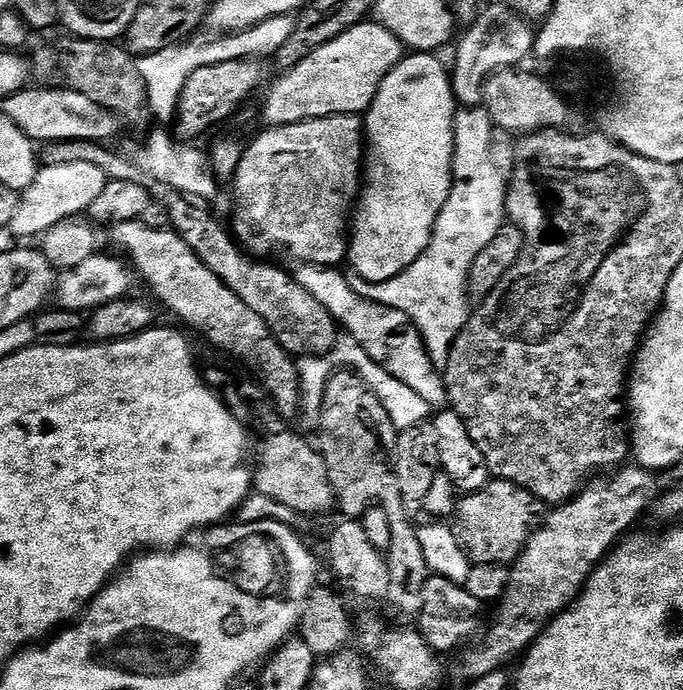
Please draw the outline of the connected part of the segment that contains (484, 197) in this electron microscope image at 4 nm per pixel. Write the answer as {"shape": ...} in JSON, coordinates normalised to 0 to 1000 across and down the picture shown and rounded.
{"shape":[[[707,154],[675,155],[669,161],[668,181],[665,183],[665,217],[668,222],[662,230],[662,278],[653,287],[653,299],[647,299],[647,304],[641,310],[624,362],[602,386],[565,409],[543,412],[542,407],[526,403],[514,407],[515,417],[524,428],[536,430],[537,435],[571,443],[577,449],[589,449],[589,455],[599,458],[621,491],[621,500],[627,504],[633,529],[643,535],[649,535],[650,529],[656,526],[662,497],[668,494],[668,487],[673,483],[676,467],[684,464],[688,457],[685,432],[688,386],[694,380],[694,374],[700,374],[700,368],[706,368],[706,357],[714,355],[717,345],[723,345],[723,339],[729,339],[729,333],[741,322],[741,297],[744,294],[741,257],[726,245],[717,229],[722,184],[719,168]]]}

